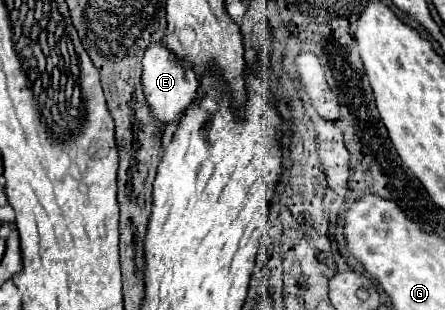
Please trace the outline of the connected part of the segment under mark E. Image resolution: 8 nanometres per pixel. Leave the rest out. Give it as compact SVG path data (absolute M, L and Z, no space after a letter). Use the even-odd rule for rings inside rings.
M151 41L147 45L143 57L143 89L151 113L155 115L155 119L163 121L169 131L171 131L171 123L183 115L187 105L191 105L197 87L199 87L199 79L189 61L175 57L175 53L171 53L163 41Z

